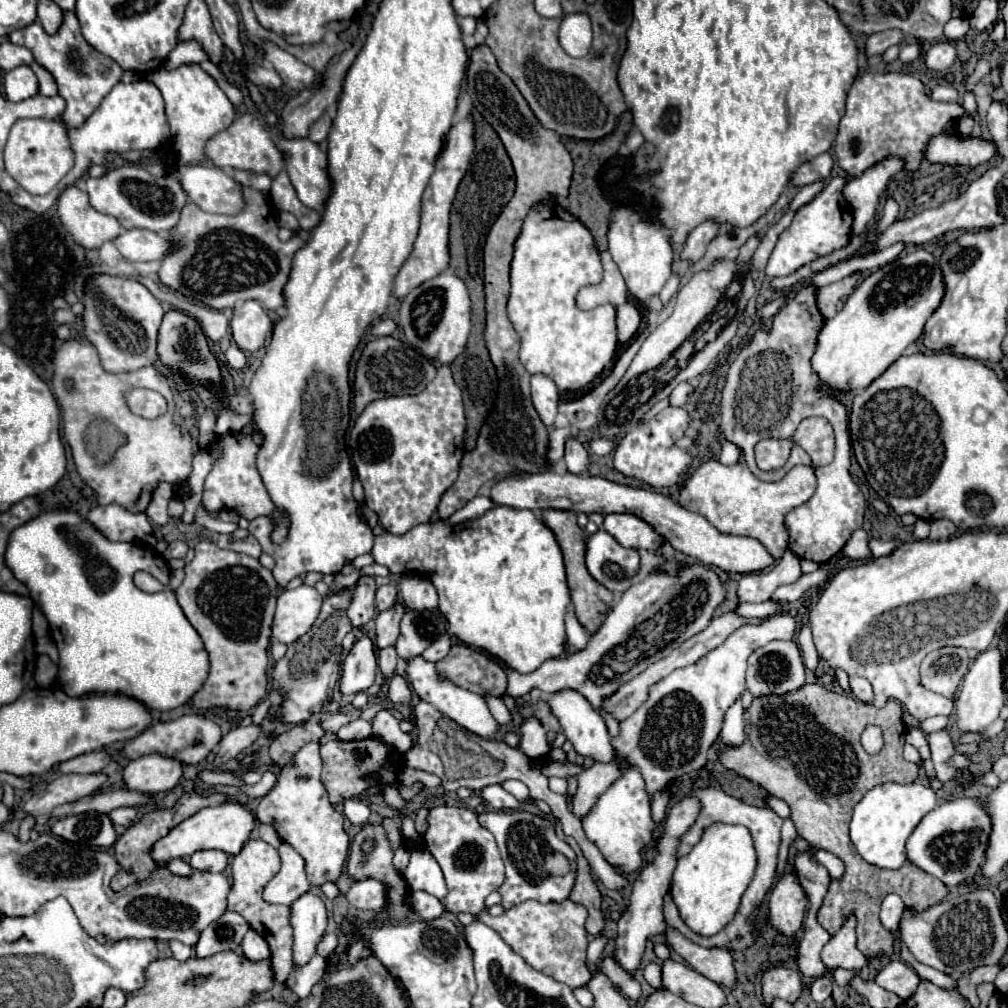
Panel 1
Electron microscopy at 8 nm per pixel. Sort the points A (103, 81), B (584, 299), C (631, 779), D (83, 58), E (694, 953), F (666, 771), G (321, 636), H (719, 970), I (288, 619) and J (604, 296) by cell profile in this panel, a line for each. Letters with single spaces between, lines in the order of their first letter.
A D
B J
C
E H
F
G
I

